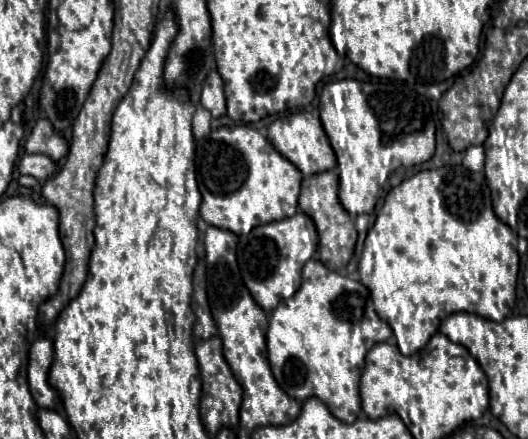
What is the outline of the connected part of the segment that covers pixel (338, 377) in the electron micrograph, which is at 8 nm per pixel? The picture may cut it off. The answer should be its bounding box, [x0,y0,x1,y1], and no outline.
[267,260,393,422]

